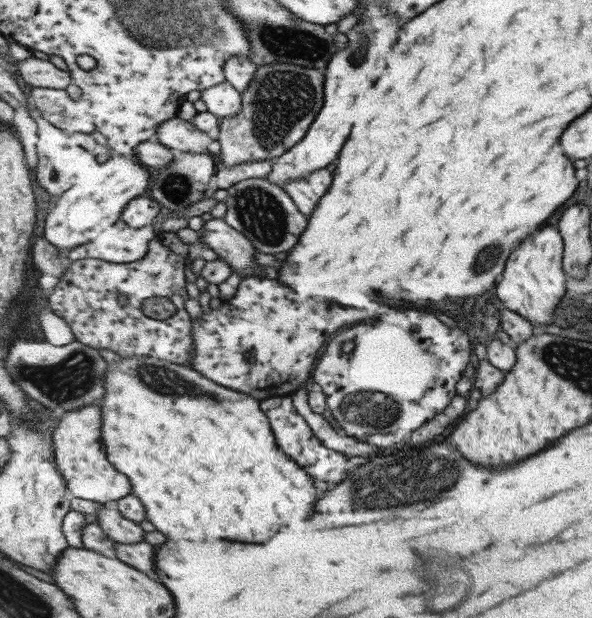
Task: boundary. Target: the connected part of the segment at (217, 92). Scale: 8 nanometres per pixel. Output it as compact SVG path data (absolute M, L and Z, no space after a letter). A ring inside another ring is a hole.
M228 80L209 87L201 92L200 97L207 109L219 118L235 116L242 109L243 97Z

